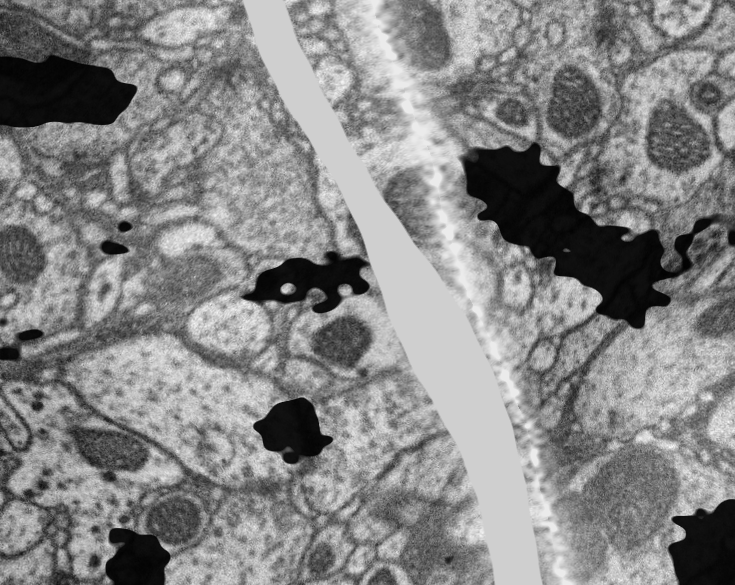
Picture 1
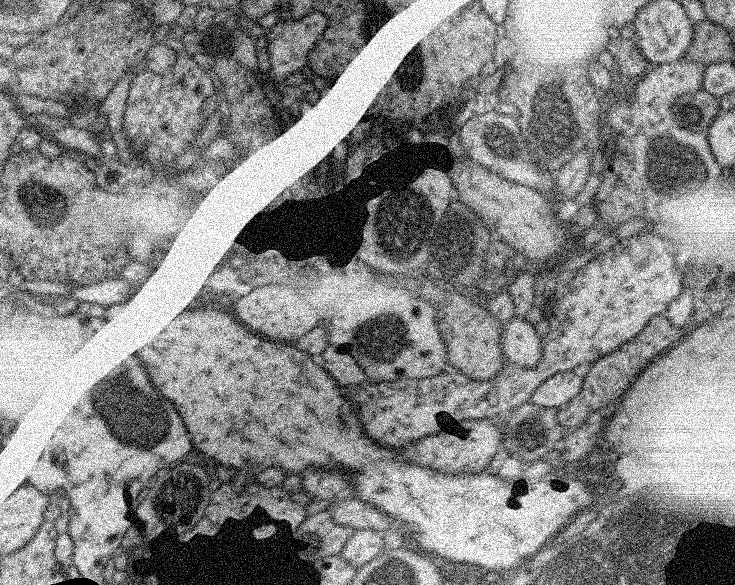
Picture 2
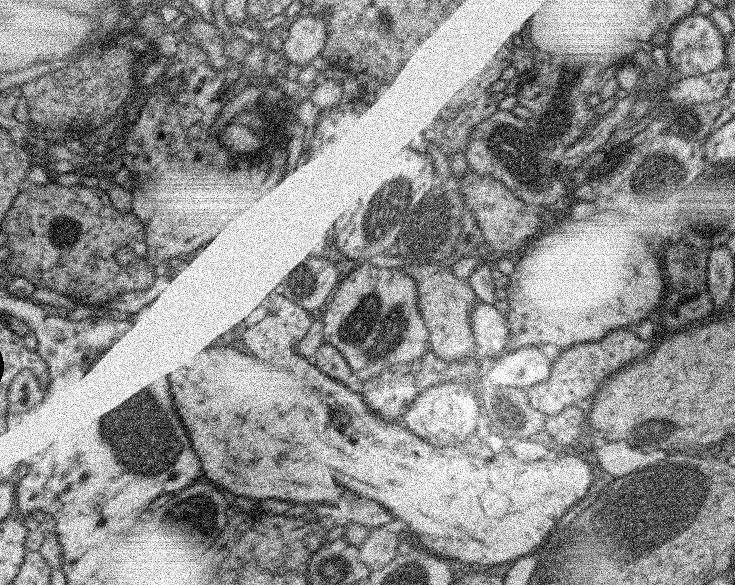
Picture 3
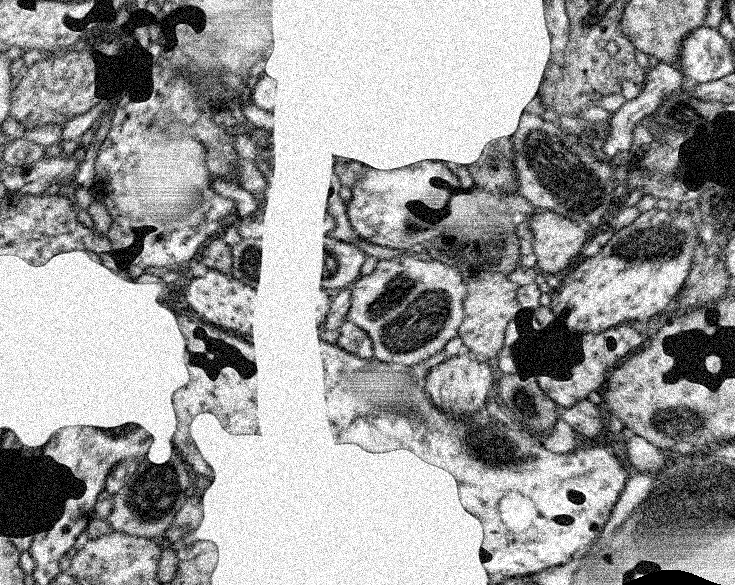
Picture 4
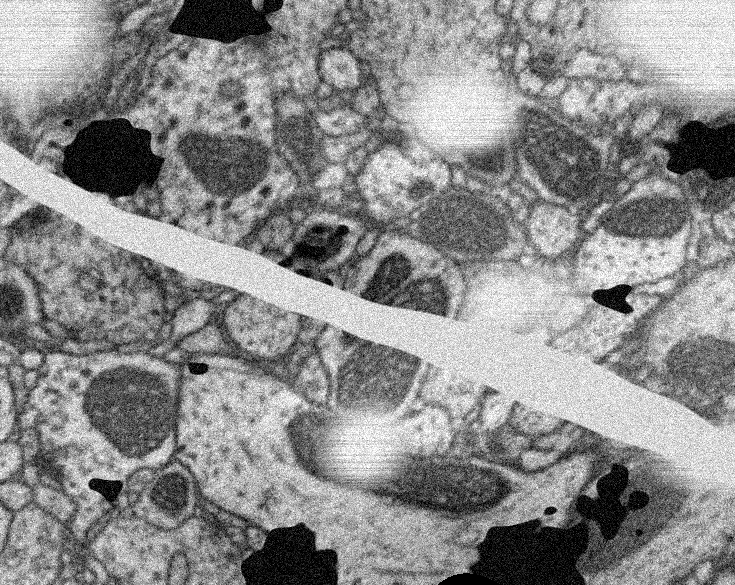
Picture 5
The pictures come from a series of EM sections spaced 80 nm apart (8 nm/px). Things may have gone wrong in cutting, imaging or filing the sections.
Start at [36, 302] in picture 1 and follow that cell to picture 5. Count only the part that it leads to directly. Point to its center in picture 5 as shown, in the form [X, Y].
[52, 247]

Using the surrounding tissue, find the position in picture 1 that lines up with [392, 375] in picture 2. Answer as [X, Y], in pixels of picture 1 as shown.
[357, 380]

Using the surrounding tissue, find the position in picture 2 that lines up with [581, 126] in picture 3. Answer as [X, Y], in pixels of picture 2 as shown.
[579, 121]

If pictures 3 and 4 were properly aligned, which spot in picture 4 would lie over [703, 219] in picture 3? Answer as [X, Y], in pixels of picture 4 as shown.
[734, 204]

